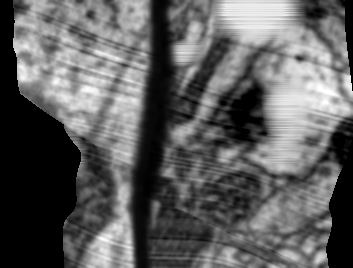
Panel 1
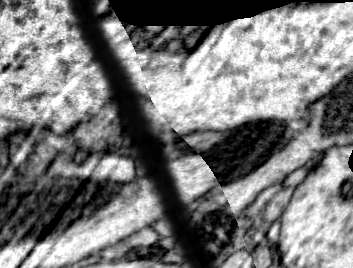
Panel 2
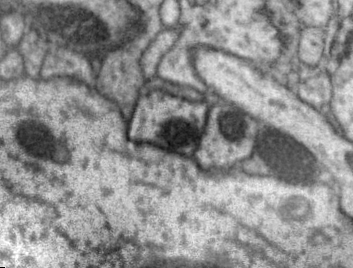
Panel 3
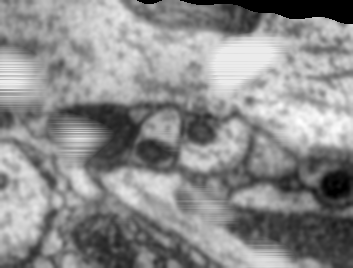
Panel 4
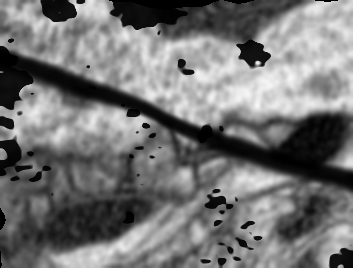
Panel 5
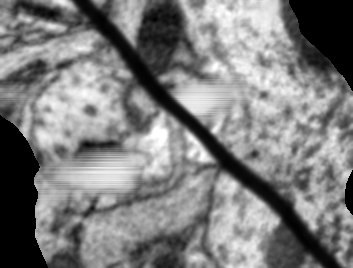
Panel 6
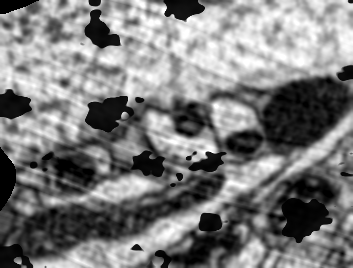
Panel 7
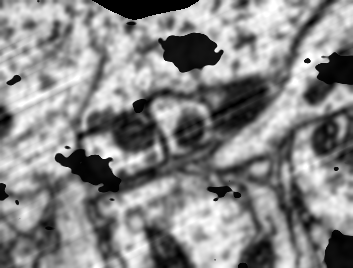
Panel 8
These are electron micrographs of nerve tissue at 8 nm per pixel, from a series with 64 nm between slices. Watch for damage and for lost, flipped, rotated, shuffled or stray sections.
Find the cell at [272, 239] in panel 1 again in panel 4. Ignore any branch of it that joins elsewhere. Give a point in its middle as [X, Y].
[45, 267]

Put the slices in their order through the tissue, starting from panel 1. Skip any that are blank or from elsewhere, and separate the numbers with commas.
1, 7, 4, 2, 5, 3, 6, 8

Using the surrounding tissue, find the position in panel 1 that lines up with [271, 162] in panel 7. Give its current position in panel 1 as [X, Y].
[178, 175]

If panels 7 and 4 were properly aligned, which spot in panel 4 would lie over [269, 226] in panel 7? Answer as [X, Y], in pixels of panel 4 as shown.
[133, 256]

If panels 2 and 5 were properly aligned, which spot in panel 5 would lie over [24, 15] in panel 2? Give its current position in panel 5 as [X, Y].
[62, 62]

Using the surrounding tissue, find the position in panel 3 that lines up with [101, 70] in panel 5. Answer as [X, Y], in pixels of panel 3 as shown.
[72, 211]

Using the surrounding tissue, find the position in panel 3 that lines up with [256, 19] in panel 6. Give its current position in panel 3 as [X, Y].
[249, 250]

